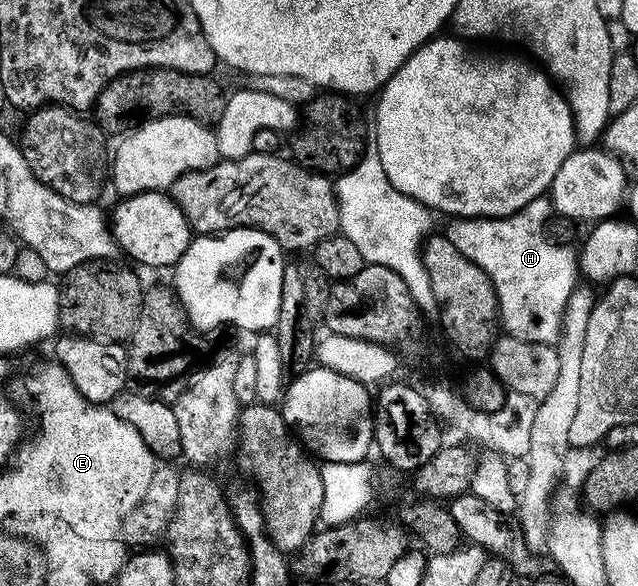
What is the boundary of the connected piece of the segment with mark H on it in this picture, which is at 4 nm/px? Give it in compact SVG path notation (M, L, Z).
M547 195L538 196L510 216L497 218L454 218L450 225L444 228L444 234L492 282L498 299L498 315L500 324L509 335L527 340L533 344L557 345L559 336L562 335L562 317L567 315L566 302L570 298L570 291L574 283L580 280L580 256L573 247L558 245L551 237L544 234L546 220L553 215L553 204Z

